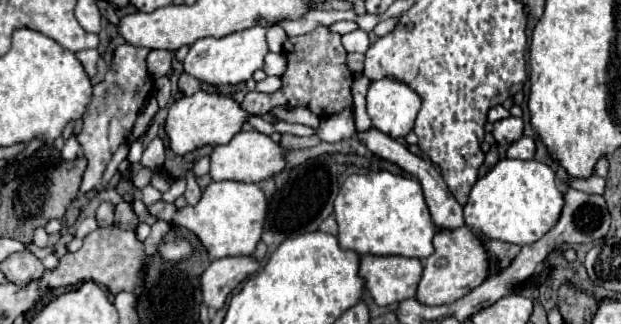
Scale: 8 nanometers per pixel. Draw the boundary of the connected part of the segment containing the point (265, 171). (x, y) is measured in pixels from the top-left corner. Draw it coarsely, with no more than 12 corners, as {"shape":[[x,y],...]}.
{"shape":[[257,130],[215,146],[209,176],[261,182],[285,166],[281,144]]}

